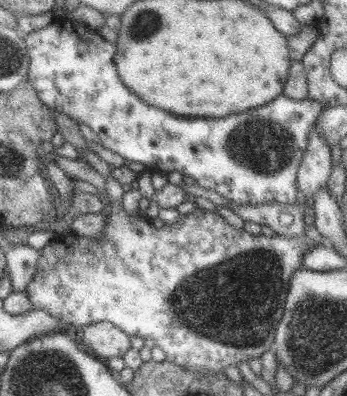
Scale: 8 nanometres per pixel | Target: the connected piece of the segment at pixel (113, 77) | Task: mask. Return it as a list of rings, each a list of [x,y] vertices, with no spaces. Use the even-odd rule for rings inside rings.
[[[66,16],[54,19],[39,30],[23,35],[29,57],[28,82],[36,91],[36,96],[43,105],[52,111],[84,124],[93,131],[103,148],[121,156],[125,161],[137,162],[145,168],[153,166],[158,172],[178,172],[190,177],[193,184],[207,190],[213,190],[226,198],[227,202],[243,205],[255,204],[296,204],[296,174],[308,139],[307,135],[314,127],[315,120],[323,105],[305,99],[291,100],[277,96],[261,108],[251,108],[249,112],[239,112],[223,118],[183,118],[153,108],[137,99],[123,86],[117,76],[112,60],[115,48],[113,43],[103,39],[99,32],[86,25],[72,21]]]

